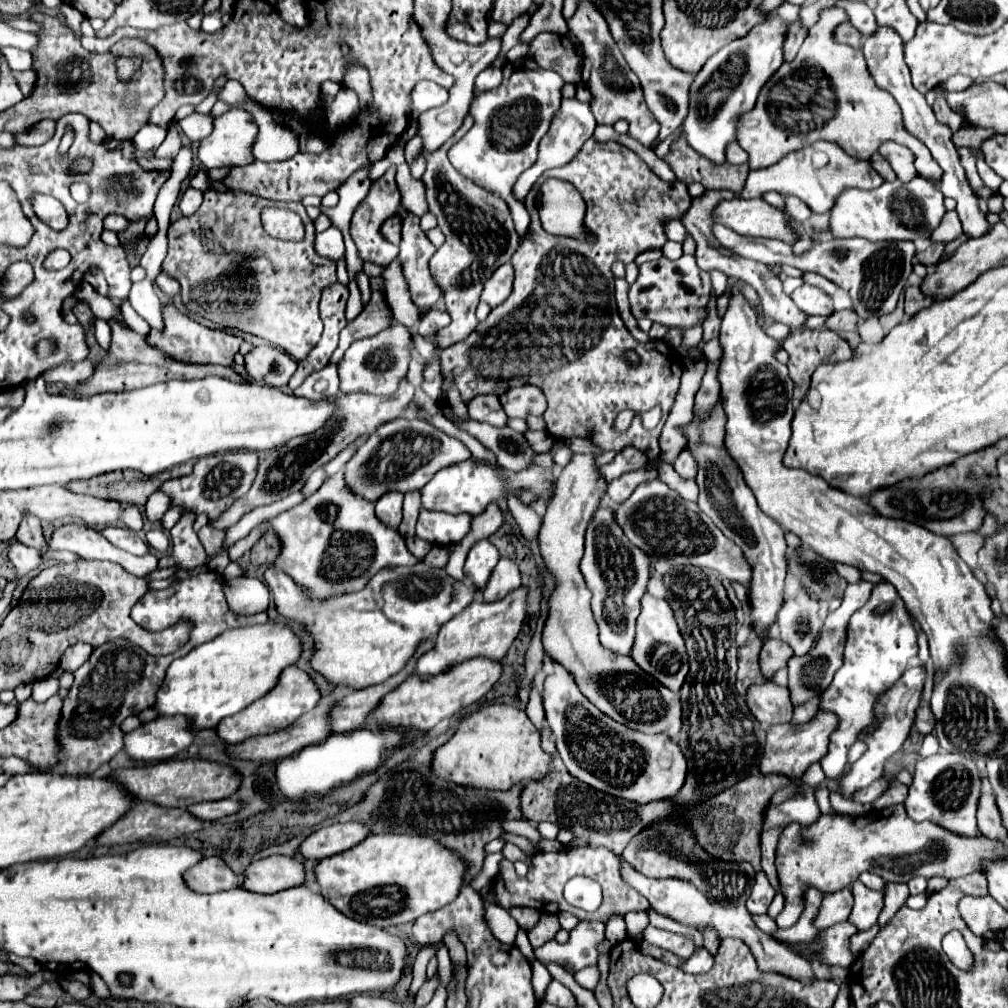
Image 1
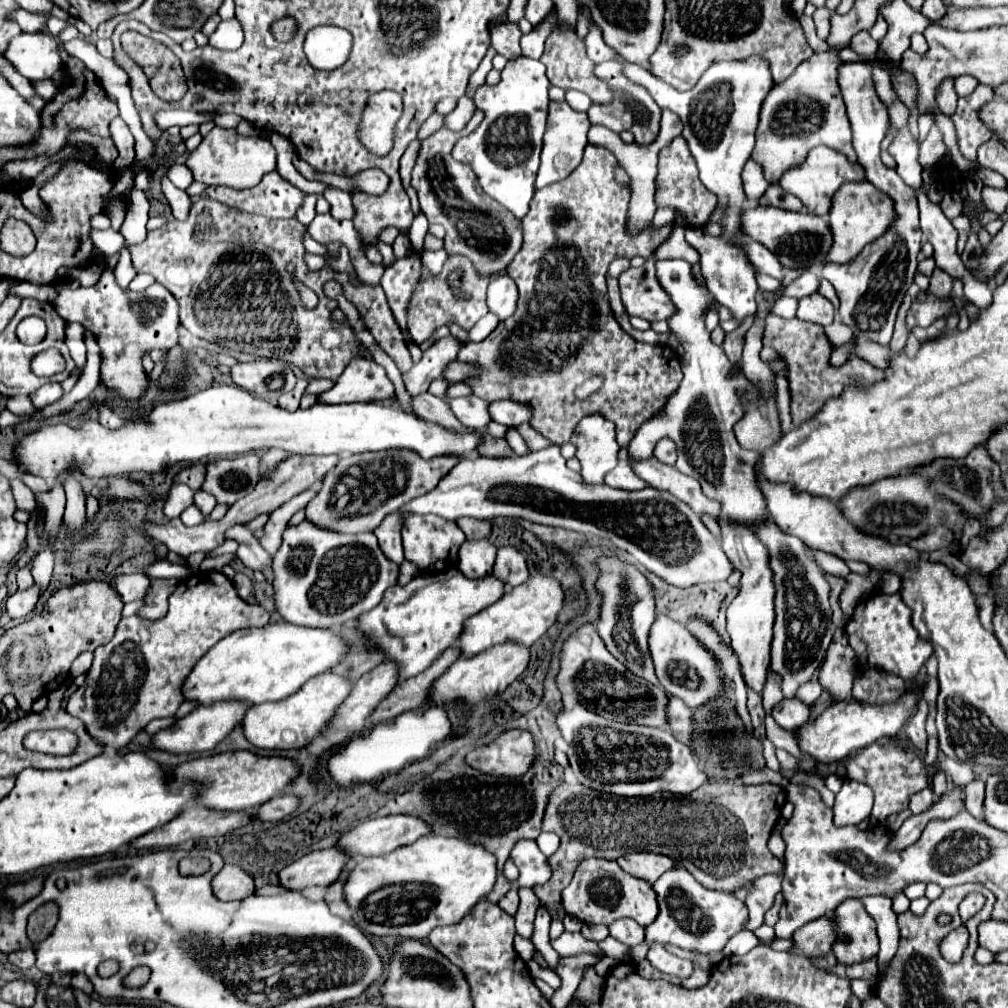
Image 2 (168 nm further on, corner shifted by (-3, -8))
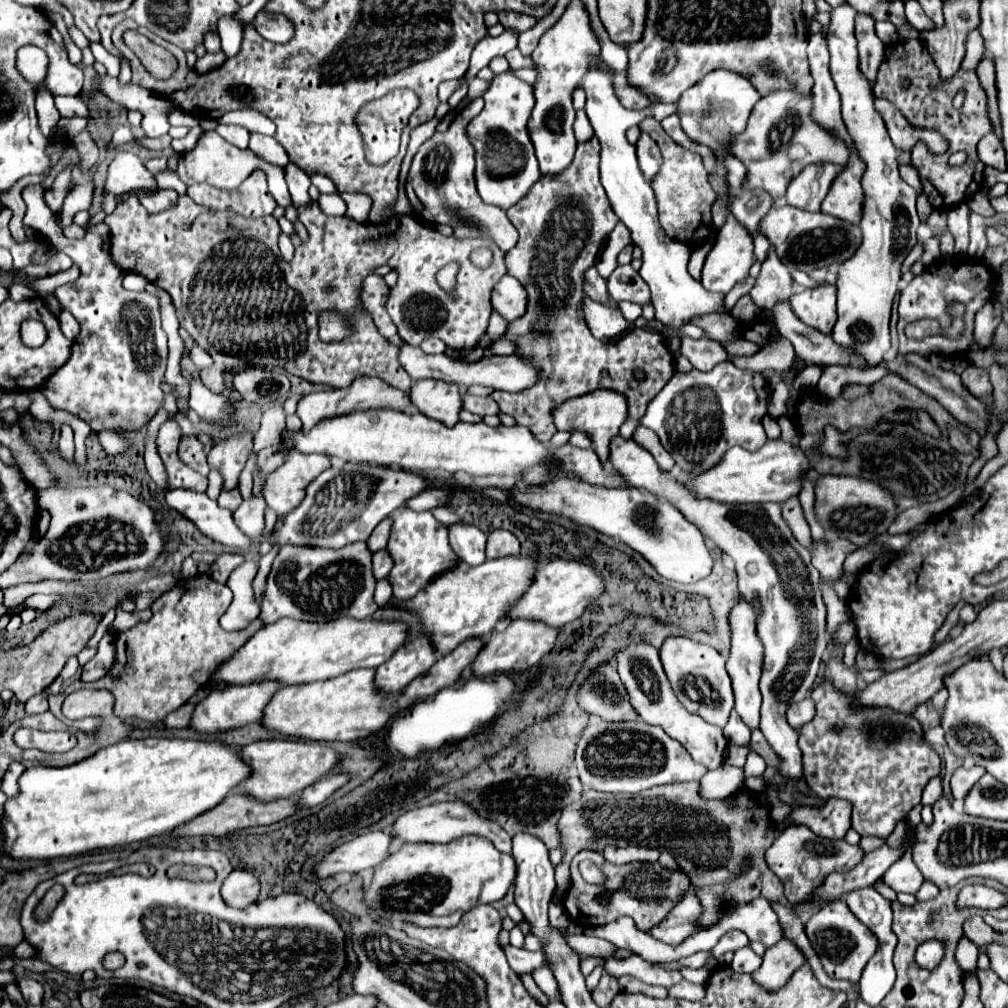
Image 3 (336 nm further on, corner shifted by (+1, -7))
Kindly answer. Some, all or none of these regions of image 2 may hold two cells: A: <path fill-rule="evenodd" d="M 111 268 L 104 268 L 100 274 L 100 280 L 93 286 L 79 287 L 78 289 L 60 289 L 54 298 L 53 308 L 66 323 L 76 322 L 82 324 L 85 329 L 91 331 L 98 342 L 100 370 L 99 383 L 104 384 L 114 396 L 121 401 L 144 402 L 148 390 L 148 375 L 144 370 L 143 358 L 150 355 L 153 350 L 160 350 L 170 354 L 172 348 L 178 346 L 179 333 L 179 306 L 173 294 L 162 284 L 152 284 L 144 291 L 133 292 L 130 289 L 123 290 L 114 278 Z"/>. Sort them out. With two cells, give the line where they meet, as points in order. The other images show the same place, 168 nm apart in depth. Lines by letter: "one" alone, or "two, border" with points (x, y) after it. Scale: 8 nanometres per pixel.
A: one

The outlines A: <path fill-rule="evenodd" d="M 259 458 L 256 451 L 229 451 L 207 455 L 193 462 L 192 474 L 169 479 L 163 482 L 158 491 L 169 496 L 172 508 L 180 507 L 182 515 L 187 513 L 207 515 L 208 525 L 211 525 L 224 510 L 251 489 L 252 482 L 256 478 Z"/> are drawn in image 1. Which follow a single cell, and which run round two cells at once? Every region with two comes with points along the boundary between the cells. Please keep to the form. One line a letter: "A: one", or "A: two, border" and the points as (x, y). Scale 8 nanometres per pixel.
A: one

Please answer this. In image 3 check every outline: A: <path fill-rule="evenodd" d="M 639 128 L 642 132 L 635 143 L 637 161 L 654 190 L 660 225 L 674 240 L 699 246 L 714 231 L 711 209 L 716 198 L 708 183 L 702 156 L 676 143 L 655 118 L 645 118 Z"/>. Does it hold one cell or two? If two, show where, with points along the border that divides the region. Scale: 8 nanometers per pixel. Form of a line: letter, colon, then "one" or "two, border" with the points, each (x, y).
A: two, border (642, 131), (646, 131), (654, 139), (660, 153), (659, 169), (651, 179), (651, 182)

